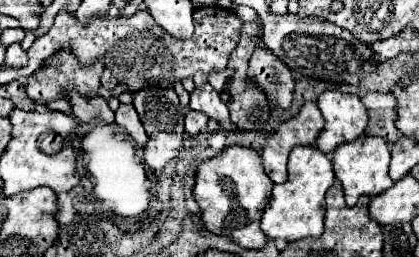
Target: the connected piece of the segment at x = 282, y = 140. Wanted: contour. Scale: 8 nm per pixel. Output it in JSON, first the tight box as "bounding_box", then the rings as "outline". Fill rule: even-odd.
{"bounding_box":[263,101,325,183],"outline":[[[307,101],[299,115],[283,123],[263,147],[263,167],[273,183],[287,181],[287,157],[297,145],[313,145],[323,131],[325,119],[317,103]]]}

